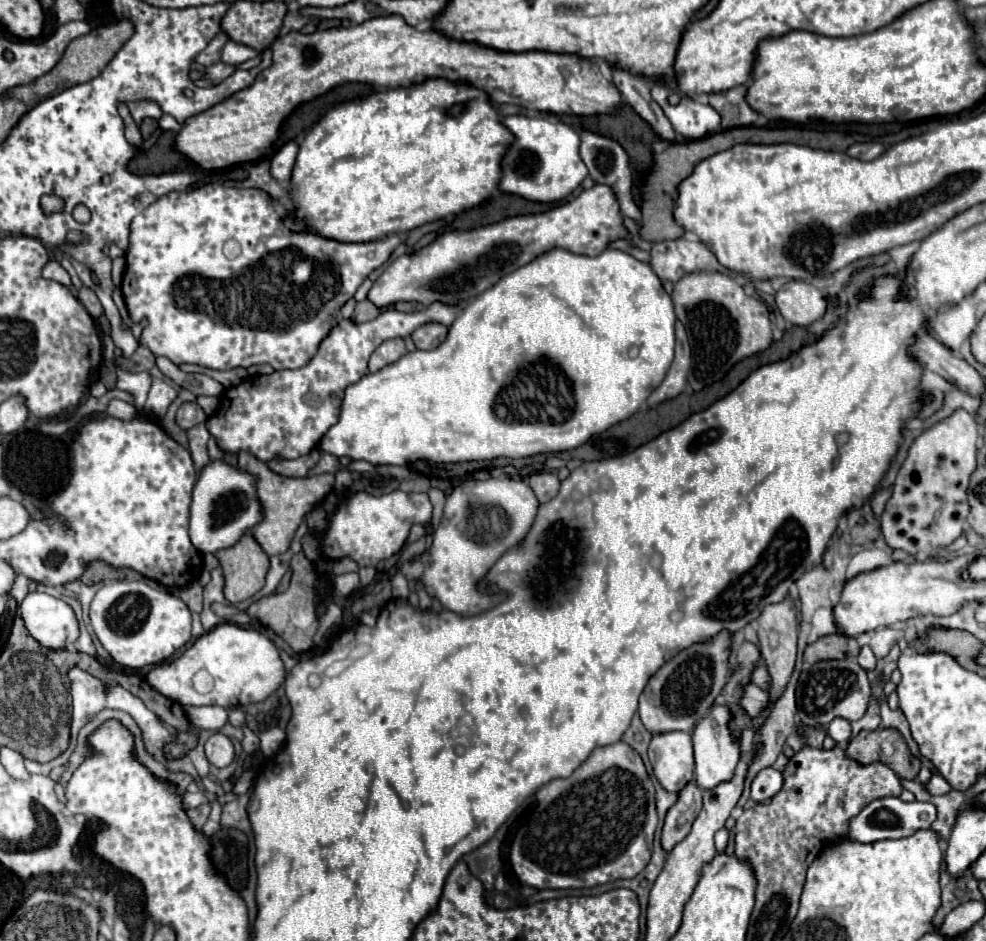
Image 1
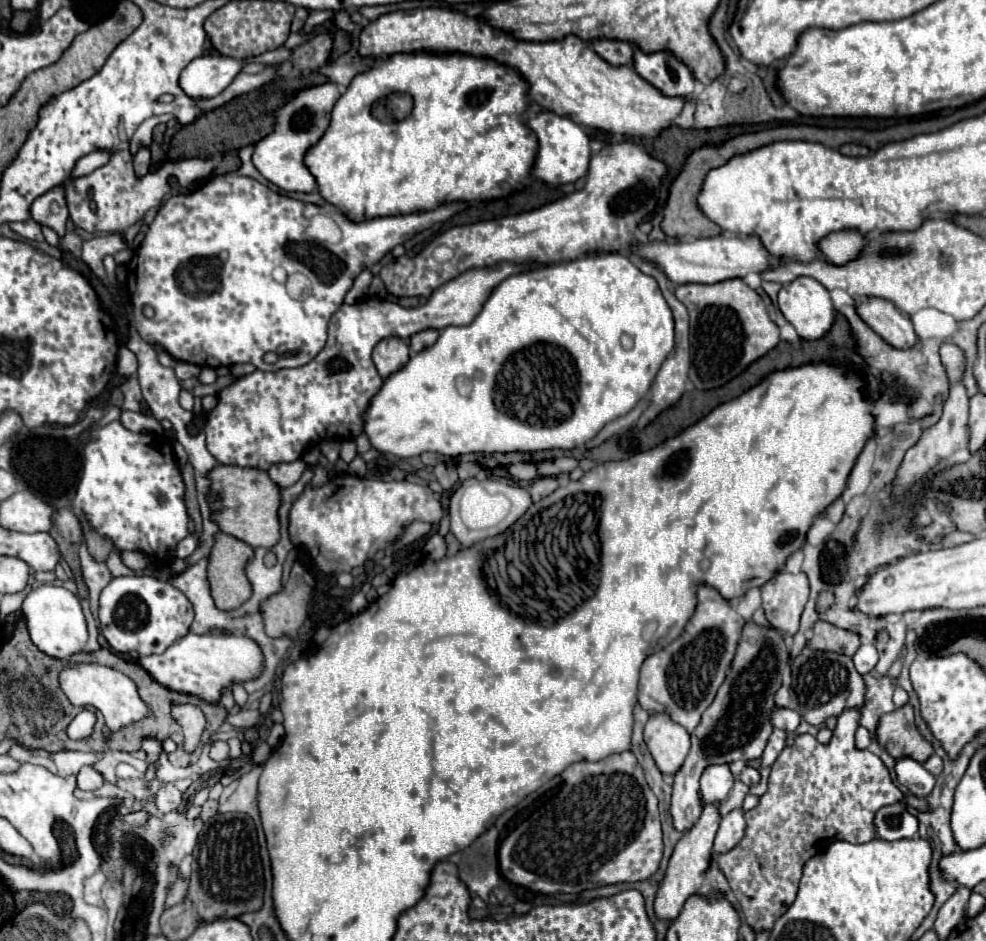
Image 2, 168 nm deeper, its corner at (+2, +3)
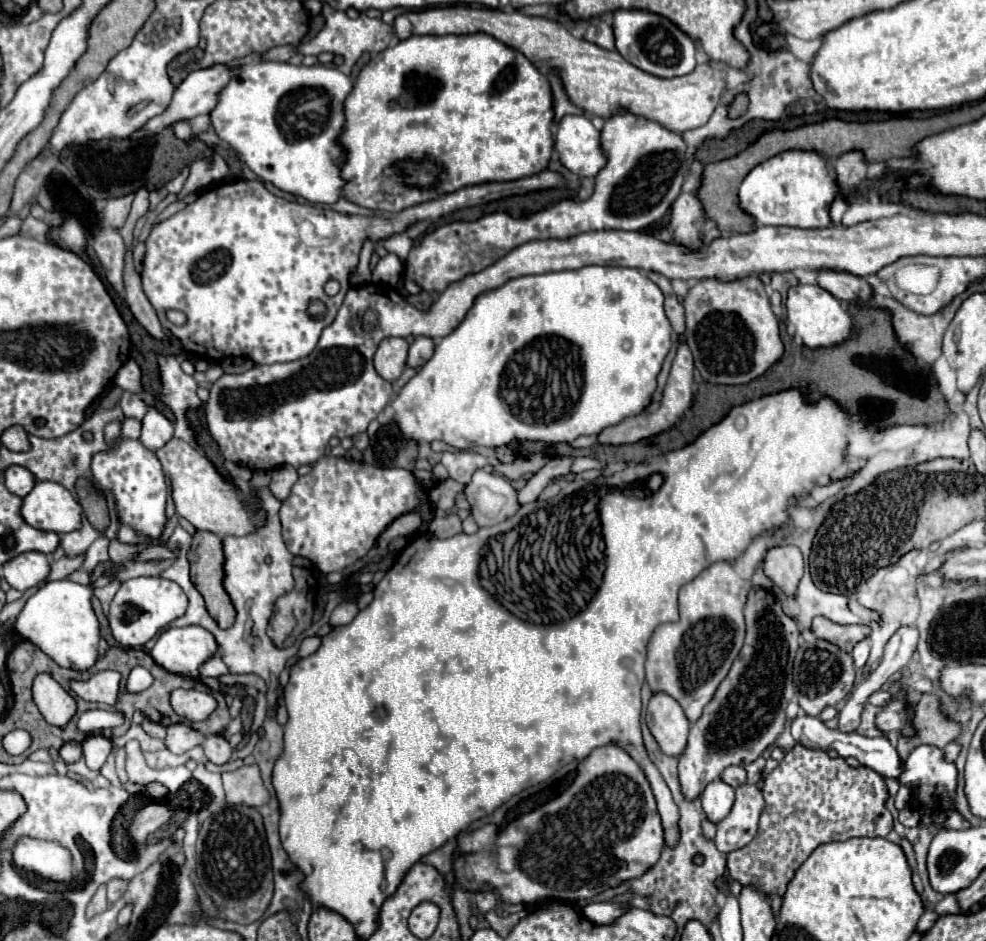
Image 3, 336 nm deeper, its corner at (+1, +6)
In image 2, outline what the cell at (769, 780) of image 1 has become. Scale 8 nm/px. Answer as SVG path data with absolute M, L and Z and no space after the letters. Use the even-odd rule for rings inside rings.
M744 767L742 773L740 773L740 781L746 783L748 787L758 785L758 783L760 783L760 771L754 769L754 767Z

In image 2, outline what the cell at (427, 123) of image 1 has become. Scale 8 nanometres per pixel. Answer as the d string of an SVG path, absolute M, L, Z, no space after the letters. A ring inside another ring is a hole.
M400 53L382 59L380 65L368 69L366 73L360 73L354 77L350 83L348 91L336 101L332 115L330 115L330 125L326 133L320 137L318 143L314 143L306 155L304 155L304 165L316 179L316 187L320 195L324 197L326 203L334 205L338 211L346 213L346 217L354 217L354 221L366 221L366 217L390 217L390 215L406 215L406 213L418 213L418 211L434 211L442 203L468 203L468 201L482 201L482 199L498 199L506 197L512 191L516 191L516 181L518 189L522 183L530 177L530 169L536 159L536 135L524 125L522 113L526 109L526 91L528 85L526 81L514 71L506 69L504 65L498 65L496 61L486 61L486 59L476 59L476 57L462 57L462 53L450 53L450 57L434 57L432 53ZM398 93L408 93L412 97L412 111L404 119L388 119L380 115L382 111L378 107L386 107L388 97L398 95Z

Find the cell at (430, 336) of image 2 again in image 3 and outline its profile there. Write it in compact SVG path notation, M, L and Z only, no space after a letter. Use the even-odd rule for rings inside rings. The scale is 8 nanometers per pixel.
M419 336L411 346L409 346L409 358L407 358L407 366L409 368L421 368L423 362L427 362L427 358L431 358L433 354L433 340Z

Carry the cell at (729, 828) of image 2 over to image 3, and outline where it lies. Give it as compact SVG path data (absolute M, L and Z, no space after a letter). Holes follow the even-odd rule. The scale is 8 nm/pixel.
M743 784L735 788L735 804L725 820L717 824L715 846L719 852L733 852L747 846L759 824L765 800L757 784Z

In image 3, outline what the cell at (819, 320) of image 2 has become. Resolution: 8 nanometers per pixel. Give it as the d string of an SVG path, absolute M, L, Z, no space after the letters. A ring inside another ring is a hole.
M797 284L789 290L787 296L787 320L795 326L795 334L803 340L803 344L811 350L815 348L831 348L839 346L839 342L847 342L853 334L853 316L845 310L835 296L831 296L821 286L813 284Z

